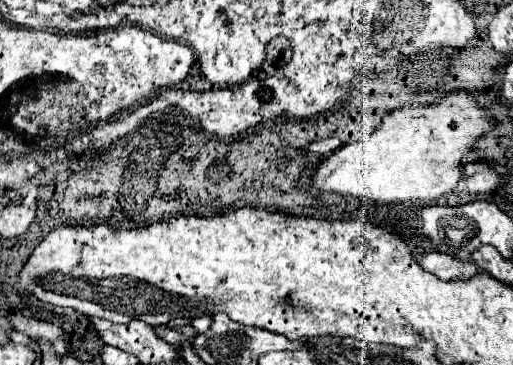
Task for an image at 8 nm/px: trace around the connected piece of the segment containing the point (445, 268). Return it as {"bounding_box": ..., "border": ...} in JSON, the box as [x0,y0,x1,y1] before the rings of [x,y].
{"bounding_box":[419,253,477,281],"border":[[[425,253],[419,259],[419,265],[437,275],[443,281],[451,281],[451,279],[469,279],[477,273],[477,265],[475,263],[461,263],[449,255],[443,253]]]}

